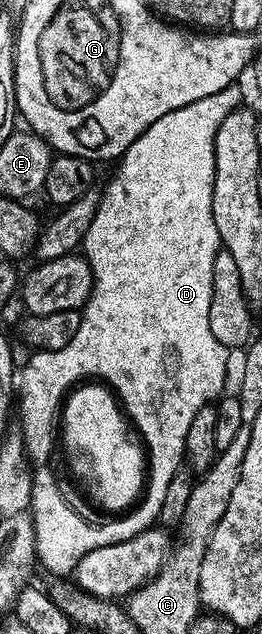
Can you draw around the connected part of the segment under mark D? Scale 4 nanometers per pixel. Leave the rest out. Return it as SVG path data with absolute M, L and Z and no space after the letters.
M234 85L219 93L211 93L211 97L203 97L191 105L168 111L126 149L116 164L118 167L113 180L101 191L95 221L91 221L91 229L87 229L85 234L83 254L93 274L93 288L81 311L79 329L75 337L71 337L71 341L63 345L63 349L30 354L33 356L26 361L25 368L22 371L20 368L19 426L25 434L25 447L29 450L29 461L33 465L33 524L37 538L37 556L40 566L54 571L54 576L68 576L87 553L112 543L127 541L141 531L150 530L158 522L157 514L163 505L163 497L167 494L167 485L171 485L171 477L175 477L175 473L182 466L187 429L191 429L195 413L210 406L226 390L225 374L229 371L231 351L230 348L219 345L219 341L215 341L209 320L215 257L218 251L222 250L219 229L215 229L211 201L215 185L215 137L219 133L219 125L223 125L223 117L227 117L227 113L231 113L236 107L242 106L243 99L239 88L240 86Z

